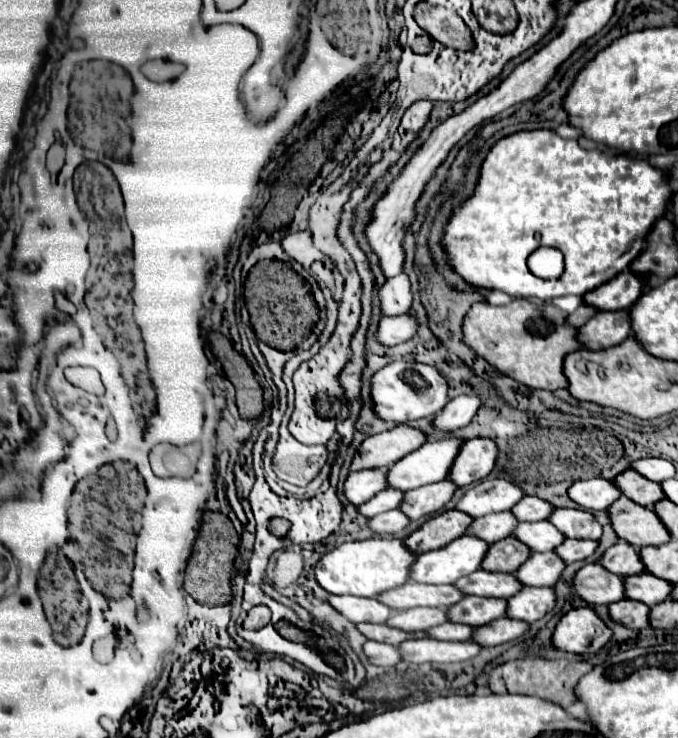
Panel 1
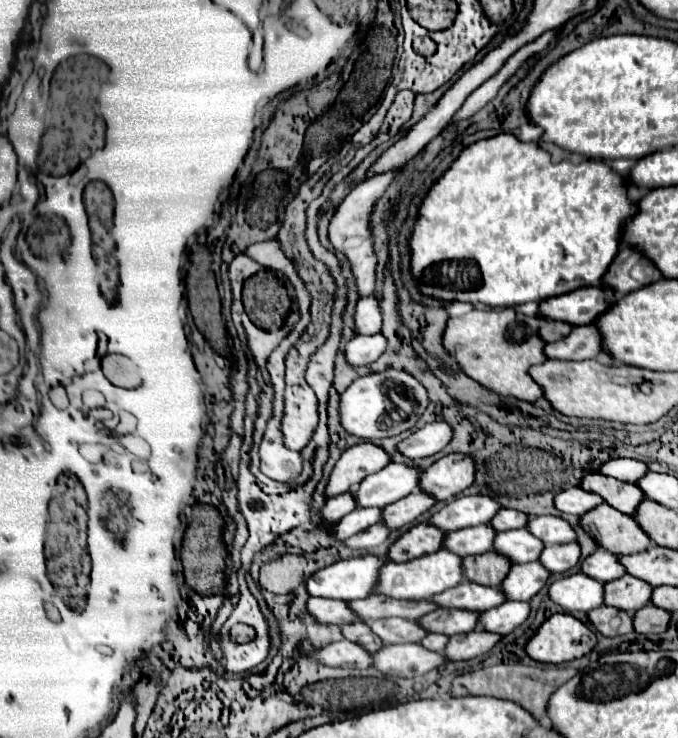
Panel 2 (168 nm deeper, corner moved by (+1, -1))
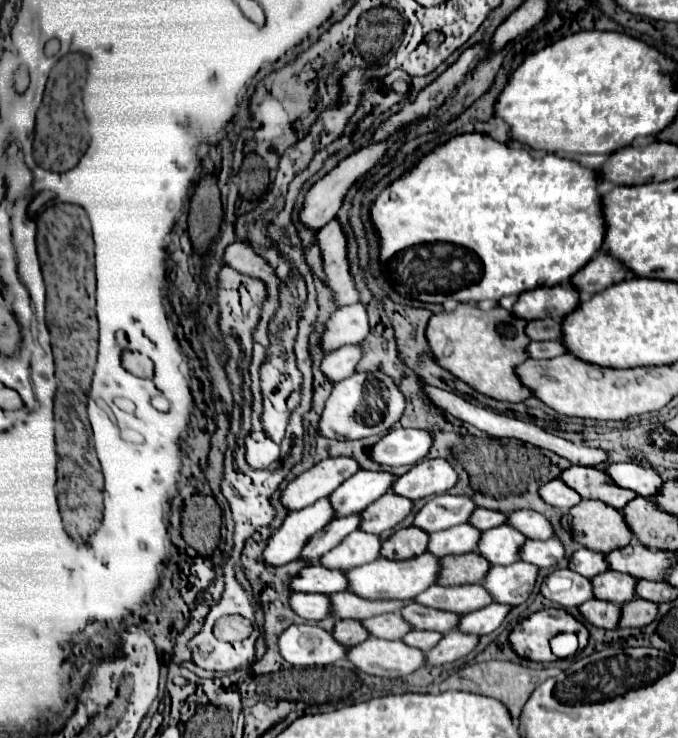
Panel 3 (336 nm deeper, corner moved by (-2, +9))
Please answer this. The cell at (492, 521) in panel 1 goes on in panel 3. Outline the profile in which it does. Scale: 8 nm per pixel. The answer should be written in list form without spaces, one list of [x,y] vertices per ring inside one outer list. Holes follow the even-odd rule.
[[[470,522],[452,526],[448,530],[440,530],[434,532],[430,536],[430,544],[428,550],[434,552],[436,556],[446,556],[446,554],[466,554],[466,552],[474,552],[474,548],[480,542],[482,532],[478,528],[474,528]]]

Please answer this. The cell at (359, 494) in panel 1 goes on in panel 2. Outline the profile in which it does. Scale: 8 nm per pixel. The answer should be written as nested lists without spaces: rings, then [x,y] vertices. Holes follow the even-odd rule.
[[[351,492],[339,494],[335,498],[329,498],[325,506],[321,508],[321,528],[329,528],[337,524],[345,514],[349,514],[353,508],[357,508],[355,498]]]

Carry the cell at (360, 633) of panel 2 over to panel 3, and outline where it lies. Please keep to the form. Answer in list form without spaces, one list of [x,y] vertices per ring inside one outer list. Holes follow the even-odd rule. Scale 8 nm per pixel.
[[[338,620],[336,626],[334,626],[334,636],[336,636],[336,640],[340,640],[342,644],[356,646],[356,644],[364,642],[370,634],[368,634],[368,630],[362,626],[360,620]]]

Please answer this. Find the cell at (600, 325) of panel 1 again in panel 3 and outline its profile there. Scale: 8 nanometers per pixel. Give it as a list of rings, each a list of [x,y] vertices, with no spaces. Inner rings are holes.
[[[544,340],[544,342],[530,342],[528,346],[530,358],[554,358],[566,354],[566,346],[560,340]]]

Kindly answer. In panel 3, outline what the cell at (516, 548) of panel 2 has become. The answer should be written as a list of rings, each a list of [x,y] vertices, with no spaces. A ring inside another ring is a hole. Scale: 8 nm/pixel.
[[[502,524],[484,532],[478,544],[478,552],[490,564],[506,566],[520,560],[520,550],[524,542],[526,542],[526,536],[520,530],[510,528],[508,524]]]

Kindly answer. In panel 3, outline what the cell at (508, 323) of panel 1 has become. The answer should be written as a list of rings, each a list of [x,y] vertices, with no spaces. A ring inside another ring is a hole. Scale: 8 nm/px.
[[[508,294],[500,300],[477,303],[459,302],[452,312],[438,312],[428,322],[428,342],[438,364],[478,392],[508,402],[524,402],[532,396],[532,390],[524,386],[514,372],[514,368],[528,358],[530,344],[526,320],[514,316],[511,311],[519,295]]]

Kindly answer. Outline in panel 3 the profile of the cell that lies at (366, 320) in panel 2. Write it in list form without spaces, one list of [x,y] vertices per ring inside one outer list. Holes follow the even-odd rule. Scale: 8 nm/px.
[[[352,304],[338,308],[326,324],[326,334],[322,338],[324,350],[332,352],[344,344],[362,342],[370,332],[368,310],[364,304]]]

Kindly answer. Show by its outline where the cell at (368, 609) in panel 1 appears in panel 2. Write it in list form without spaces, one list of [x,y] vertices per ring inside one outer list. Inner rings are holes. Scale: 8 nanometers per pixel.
[[[309,598],[305,608],[307,608],[307,614],[311,614],[319,624],[345,626],[345,624],[351,624],[357,620],[353,610],[349,610],[347,602],[341,602],[341,600]]]

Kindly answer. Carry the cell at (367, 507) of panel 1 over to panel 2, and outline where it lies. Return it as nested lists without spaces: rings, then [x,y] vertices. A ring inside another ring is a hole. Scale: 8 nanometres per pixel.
[[[357,508],[353,512],[349,512],[345,518],[341,518],[341,522],[333,528],[331,536],[333,540],[337,542],[345,542],[347,538],[351,538],[353,534],[373,526],[379,522],[381,518],[381,512],[383,510],[377,510],[377,508]]]

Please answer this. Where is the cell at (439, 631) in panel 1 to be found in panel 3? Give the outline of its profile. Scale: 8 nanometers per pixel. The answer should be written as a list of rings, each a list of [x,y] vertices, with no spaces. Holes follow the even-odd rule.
[[[412,630],[408,632],[408,636],[402,638],[402,642],[406,642],[408,646],[416,646],[422,648],[424,652],[428,652],[430,648],[434,648],[440,642],[442,634],[440,632],[428,632],[428,630]]]

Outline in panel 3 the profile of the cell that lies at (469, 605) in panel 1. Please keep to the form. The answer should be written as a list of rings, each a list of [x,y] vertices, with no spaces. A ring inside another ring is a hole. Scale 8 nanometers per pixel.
[[[408,604],[408,608],[402,610],[404,620],[408,620],[416,630],[436,630],[440,634],[456,630],[460,622],[460,614],[428,608],[422,604]]]

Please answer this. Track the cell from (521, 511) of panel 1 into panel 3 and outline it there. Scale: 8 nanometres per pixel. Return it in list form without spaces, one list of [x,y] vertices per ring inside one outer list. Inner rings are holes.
[[[478,508],[470,520],[470,524],[476,524],[476,528],[480,528],[482,532],[490,530],[494,526],[500,526],[504,522],[508,522],[508,514],[504,514],[500,510],[488,510],[488,508]]]

